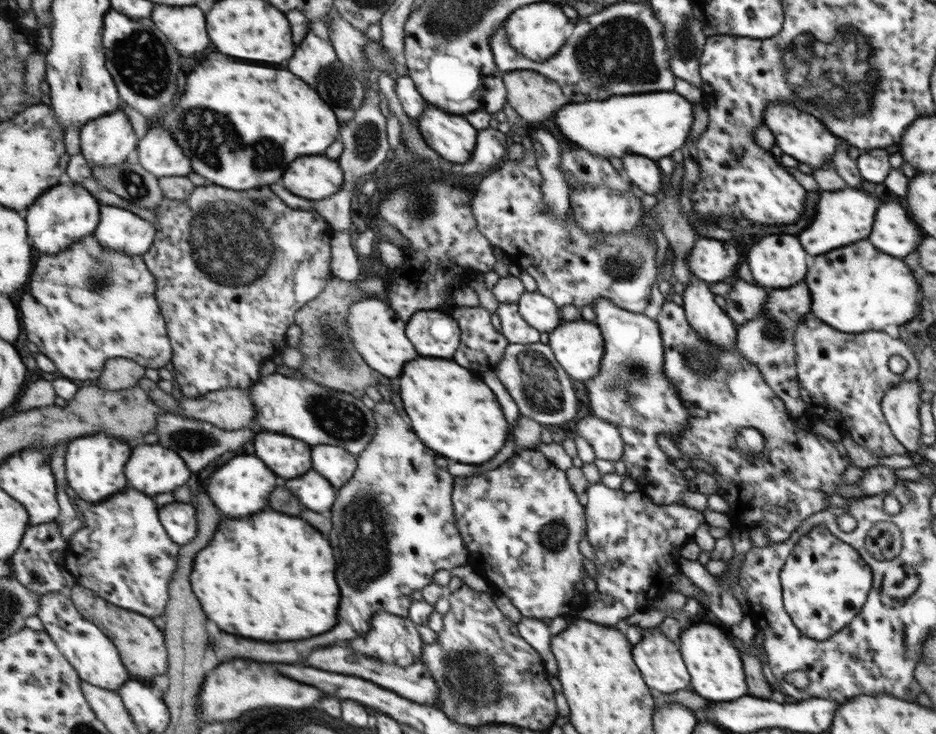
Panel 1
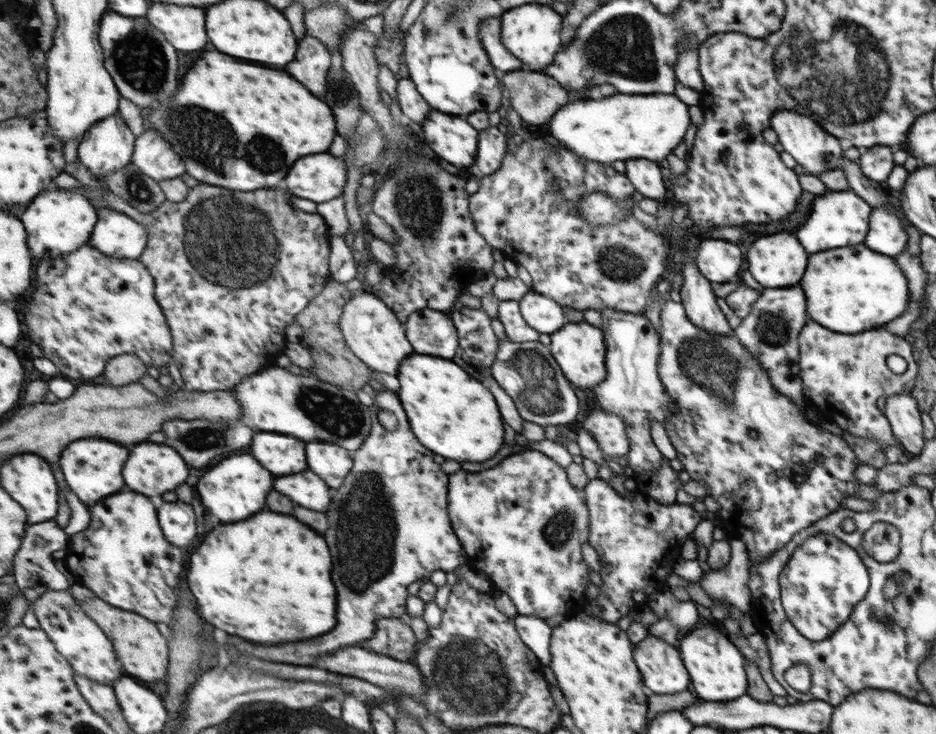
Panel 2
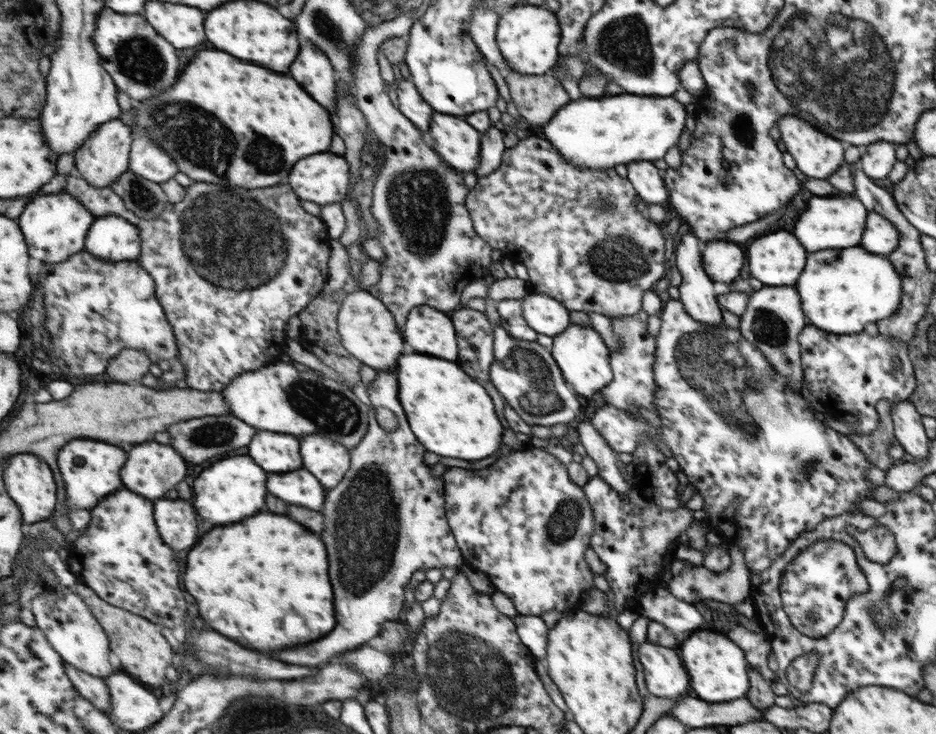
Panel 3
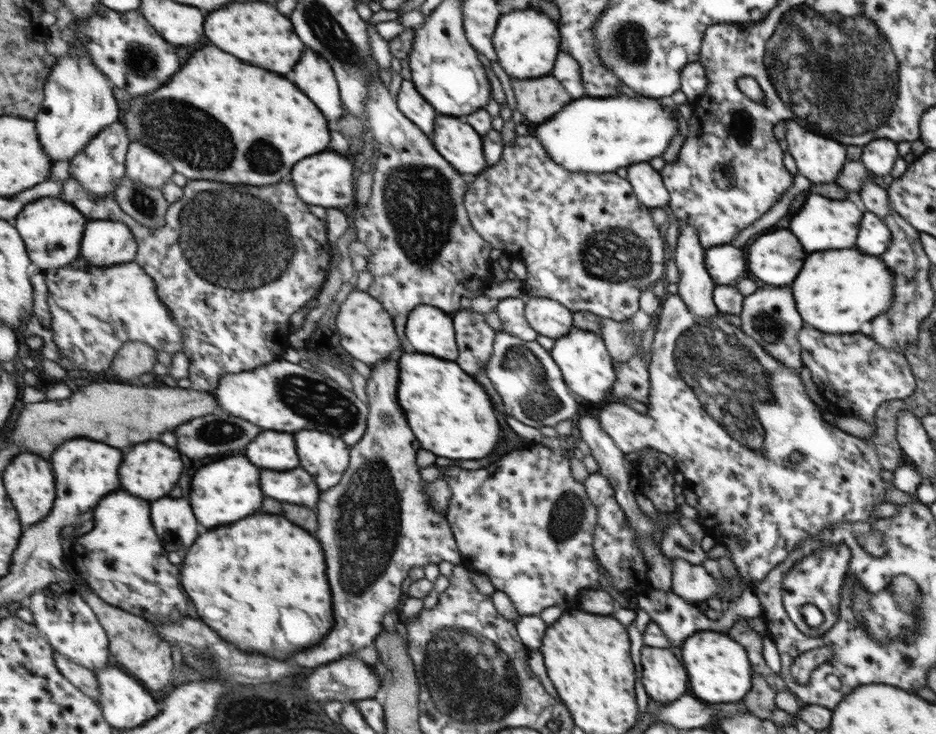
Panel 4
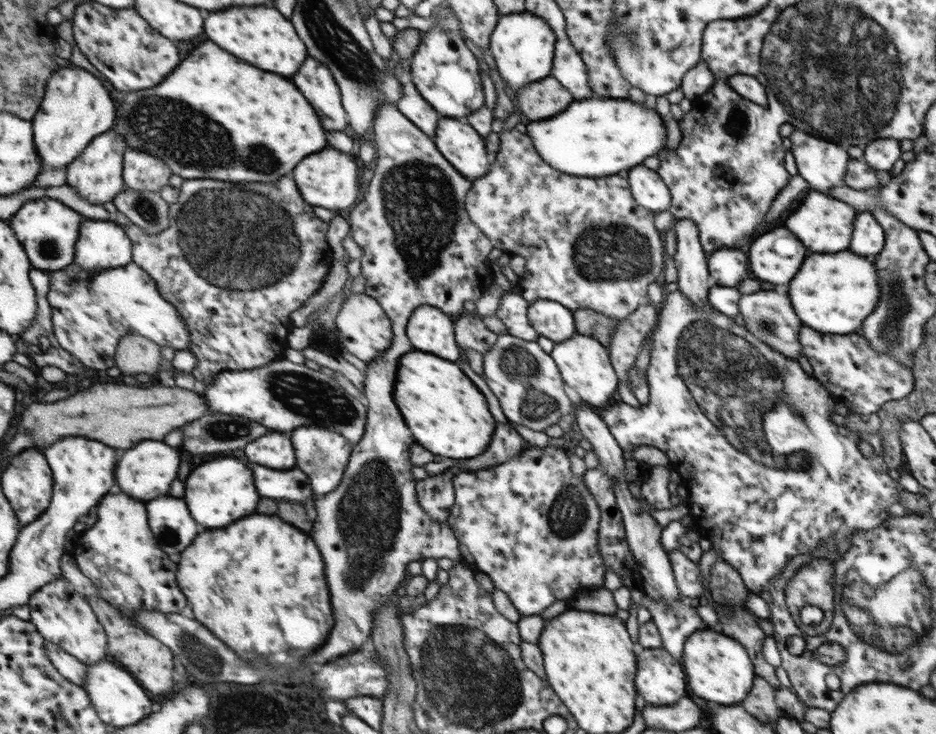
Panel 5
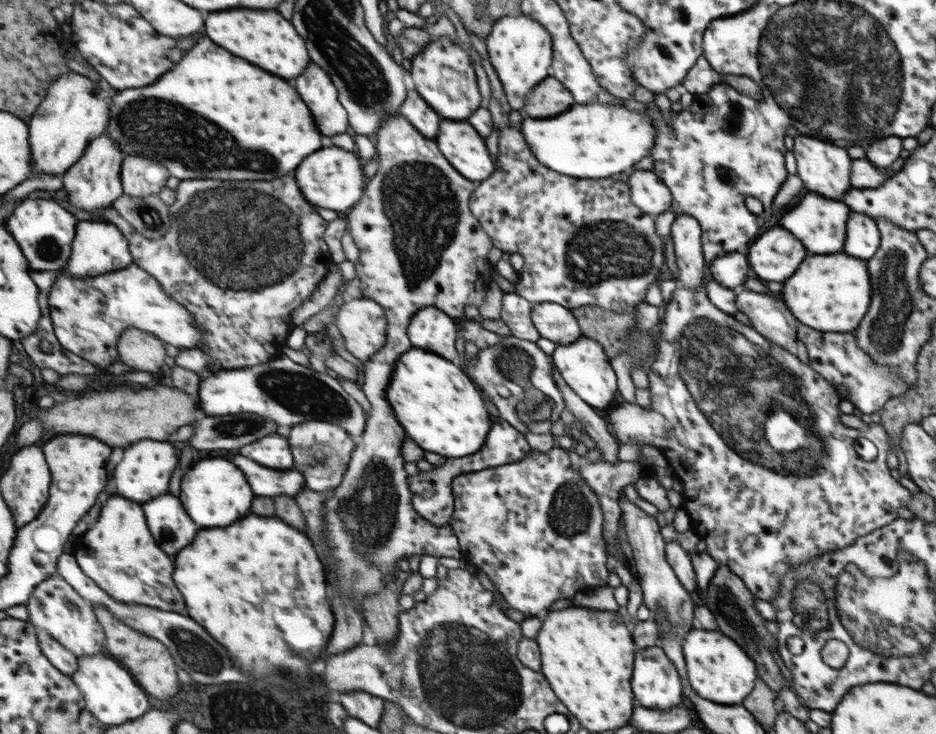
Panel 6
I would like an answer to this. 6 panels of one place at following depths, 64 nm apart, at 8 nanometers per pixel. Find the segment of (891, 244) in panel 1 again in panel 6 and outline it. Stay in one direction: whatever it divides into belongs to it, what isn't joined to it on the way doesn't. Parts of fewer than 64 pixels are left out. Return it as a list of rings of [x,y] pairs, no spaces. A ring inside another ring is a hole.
[[[851,212],[851,218],[847,222],[847,240],[843,252],[867,262],[871,256],[877,254],[879,246],[881,246],[881,232],[877,220],[873,220],[867,214]]]

